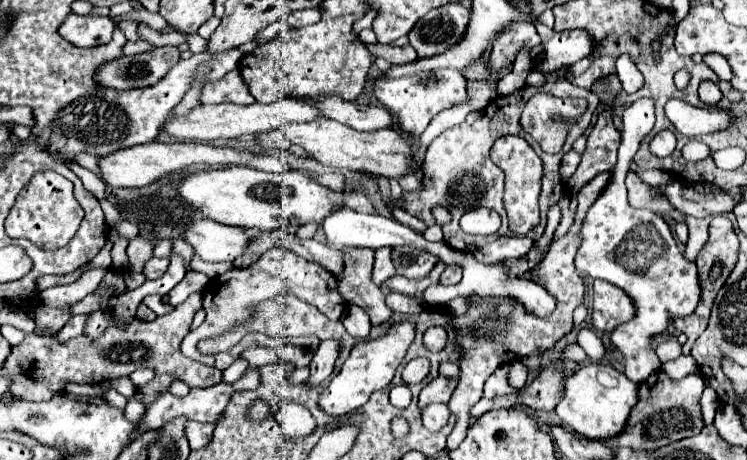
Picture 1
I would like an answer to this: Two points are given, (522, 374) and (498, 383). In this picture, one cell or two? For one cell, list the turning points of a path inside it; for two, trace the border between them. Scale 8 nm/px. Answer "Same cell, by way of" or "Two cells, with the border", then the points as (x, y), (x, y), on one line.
Two cells, with the border (512, 363), (511, 371), (509, 374), (509, 382), (510, 385), (512, 385), (512, 387), (520, 389)

